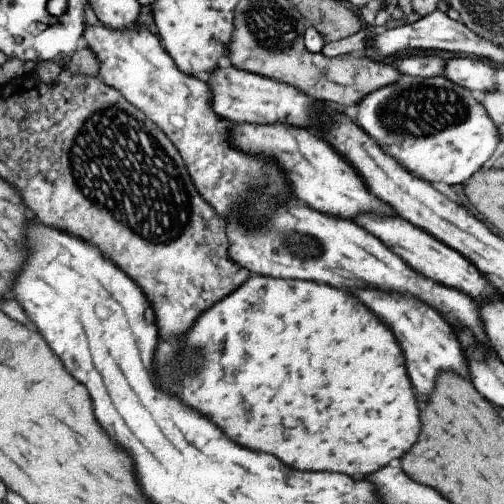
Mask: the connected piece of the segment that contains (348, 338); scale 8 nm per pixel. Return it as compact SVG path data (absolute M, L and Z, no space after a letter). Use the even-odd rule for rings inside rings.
M249 276L247 282L241 284L234 292L225 296L218 303L207 308L191 324L185 335L160 340L154 352L154 380L162 388L162 392L168 392L170 396L178 396L182 404L202 412L202 416L210 418L212 424L216 424L220 430L224 428L224 434L234 440L236 444L258 450L258 452L270 452L280 462L284 462L290 468L298 470L330 470L330 472L344 472L348 476L354 476L358 480L360 476L374 474L382 466L386 466L400 458L404 452L408 452L414 446L414 440L420 432L420 418L418 418L418 404L412 390L412 382L408 378L402 350L394 338L394 334L368 310L362 306L360 300L356 300L352 294L318 284L318 282L304 282L304 280L278 280L278 278L266 278L266 276Z

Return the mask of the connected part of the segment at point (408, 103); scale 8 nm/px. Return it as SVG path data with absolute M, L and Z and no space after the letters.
M400 75L396 82L377 88L358 101L356 122L362 130L366 128L366 134L378 142L384 153L390 154L406 170L430 184L463 184L482 169L500 142L497 126L474 98L472 91L442 75Z

